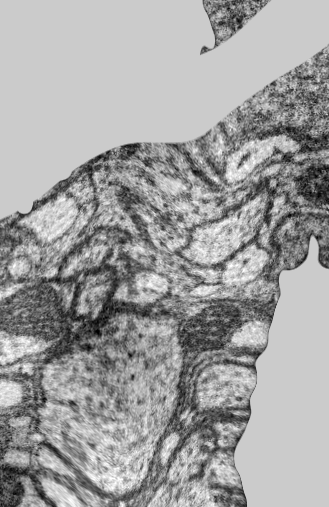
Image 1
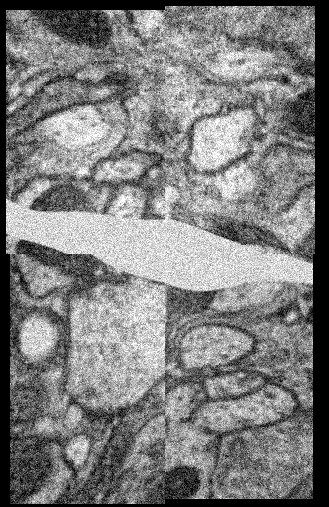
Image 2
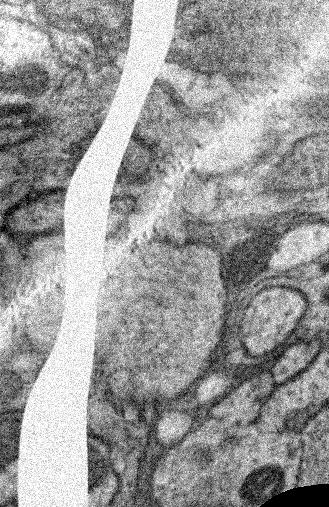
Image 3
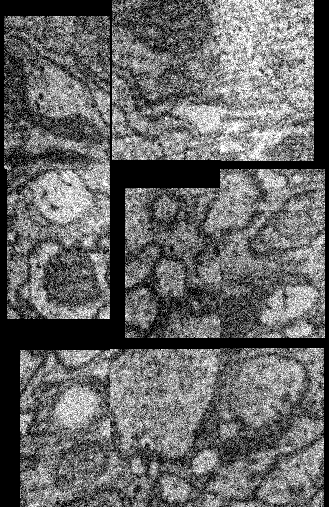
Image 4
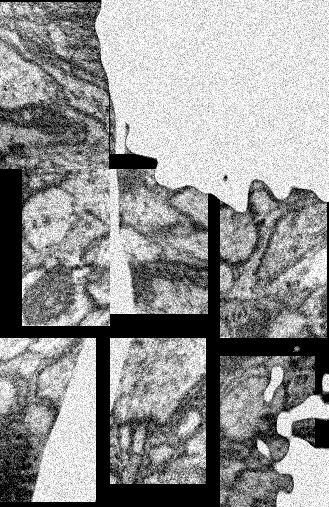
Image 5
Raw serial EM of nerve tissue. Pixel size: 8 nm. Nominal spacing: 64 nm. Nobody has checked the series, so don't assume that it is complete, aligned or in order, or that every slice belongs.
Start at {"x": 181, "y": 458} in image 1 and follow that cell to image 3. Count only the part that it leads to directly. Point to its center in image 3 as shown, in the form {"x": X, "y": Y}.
{"x": 244, "y": 402}

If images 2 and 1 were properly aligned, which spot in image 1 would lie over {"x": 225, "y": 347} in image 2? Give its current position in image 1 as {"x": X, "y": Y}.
{"x": 239, "y": 389}

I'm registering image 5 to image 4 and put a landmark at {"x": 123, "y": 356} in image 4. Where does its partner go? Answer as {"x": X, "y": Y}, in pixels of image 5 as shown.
{"x": 70, "y": 352}

